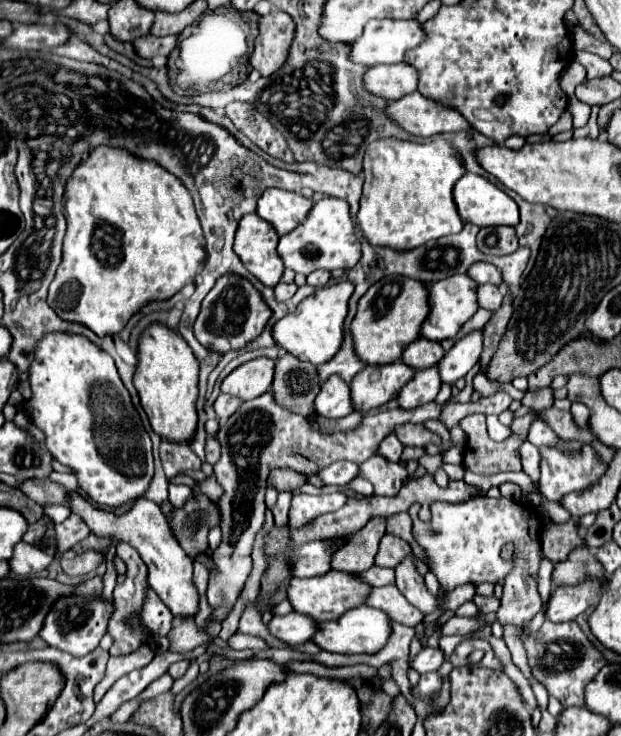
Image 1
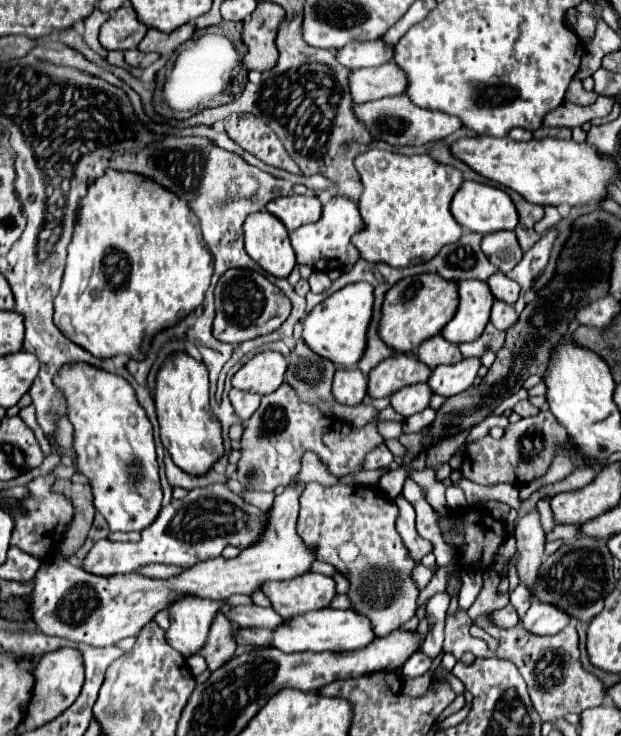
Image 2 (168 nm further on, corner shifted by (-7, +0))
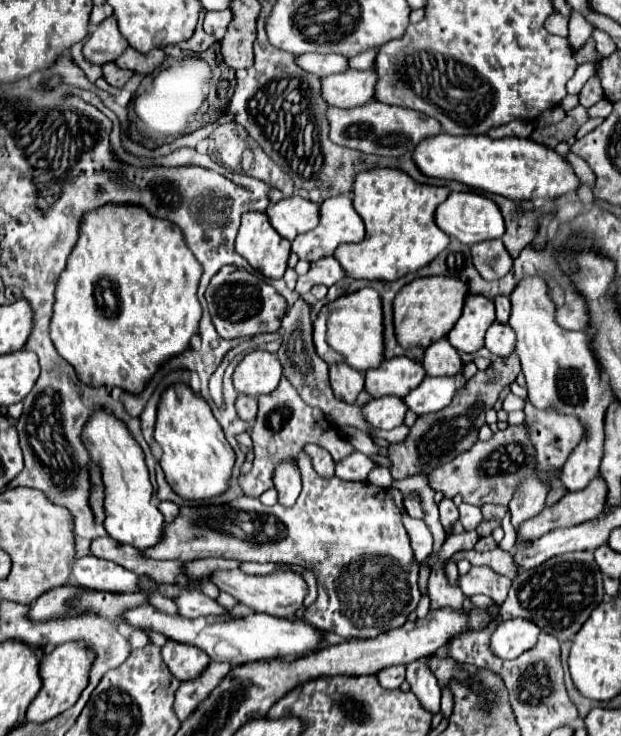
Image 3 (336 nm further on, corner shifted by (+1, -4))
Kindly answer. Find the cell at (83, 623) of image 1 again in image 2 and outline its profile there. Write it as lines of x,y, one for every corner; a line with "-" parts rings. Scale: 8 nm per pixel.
297,483
295,487
285,487
285,491
275,497
269,511
271,527
267,527
267,535
259,539
255,547
241,551
241,555
235,559
215,557
195,563
177,577
151,579
145,575
115,575
103,579
83,571
77,565
71,565
63,557
45,559
35,575
35,587
29,595
29,617
45,635
59,635
75,643
105,647
115,645
125,637
139,635
139,631
159,611
167,609
179,597
195,595
219,601
235,593
249,595
257,591
263,581
293,579
295,575
303,575
315,561
311,551
303,547
303,541
295,533
297,517
293,511
299,511
299,497
303,489
305,483

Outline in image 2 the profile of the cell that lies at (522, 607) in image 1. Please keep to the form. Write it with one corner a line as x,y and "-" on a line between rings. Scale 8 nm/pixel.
537,507
519,519
515,527
515,539
519,553
519,563
517,563
519,579
525,585
531,585
537,579
537,571
545,547
545,531
541,527
541,517

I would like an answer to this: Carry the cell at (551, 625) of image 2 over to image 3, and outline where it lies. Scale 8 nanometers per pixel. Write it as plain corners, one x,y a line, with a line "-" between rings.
529,619
501,621
491,637
491,651
501,659
515,659
535,647
541,631

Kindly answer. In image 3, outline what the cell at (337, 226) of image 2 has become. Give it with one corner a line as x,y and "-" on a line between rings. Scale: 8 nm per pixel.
339,195
339,197
331,197
331,199
325,199
321,203
321,221
315,229
303,233
303,235
297,235
295,241
291,243
291,251
299,257
299,259
305,259
305,261
319,261
323,257
329,257
335,253
335,249
341,245
341,243
359,243
363,241
365,237
365,225
363,225
363,219
355,213
353,209
353,201
349,195

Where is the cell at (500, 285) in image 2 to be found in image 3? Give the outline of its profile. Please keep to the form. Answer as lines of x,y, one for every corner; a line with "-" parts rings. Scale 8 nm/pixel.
497,295
497,297
493,299
493,303
495,303
495,309
497,309
497,321
499,321
499,323
507,323
509,311
511,311
511,301
509,301
509,297
507,297
507,295

